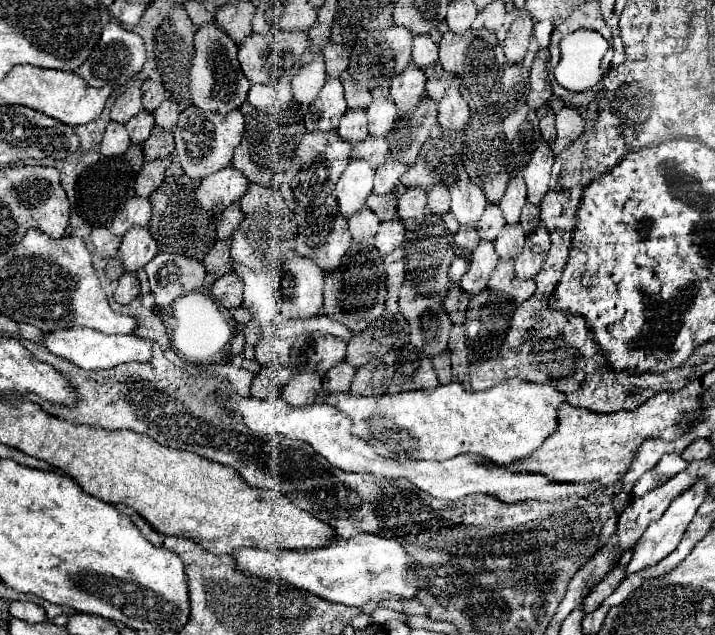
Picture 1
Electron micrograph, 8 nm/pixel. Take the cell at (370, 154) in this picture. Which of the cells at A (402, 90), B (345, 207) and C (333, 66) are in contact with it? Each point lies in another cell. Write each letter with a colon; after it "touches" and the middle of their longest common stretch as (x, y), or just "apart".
A: apart
B: touches (366, 161)
C: apart

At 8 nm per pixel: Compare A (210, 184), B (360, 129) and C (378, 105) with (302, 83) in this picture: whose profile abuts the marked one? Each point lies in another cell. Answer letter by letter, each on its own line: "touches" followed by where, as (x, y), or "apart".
A: apart
B: apart
C: apart

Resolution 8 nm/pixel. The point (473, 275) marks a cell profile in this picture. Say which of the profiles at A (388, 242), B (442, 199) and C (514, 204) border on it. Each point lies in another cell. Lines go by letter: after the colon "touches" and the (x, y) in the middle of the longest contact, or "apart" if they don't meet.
A: apart
B: apart
C: apart

